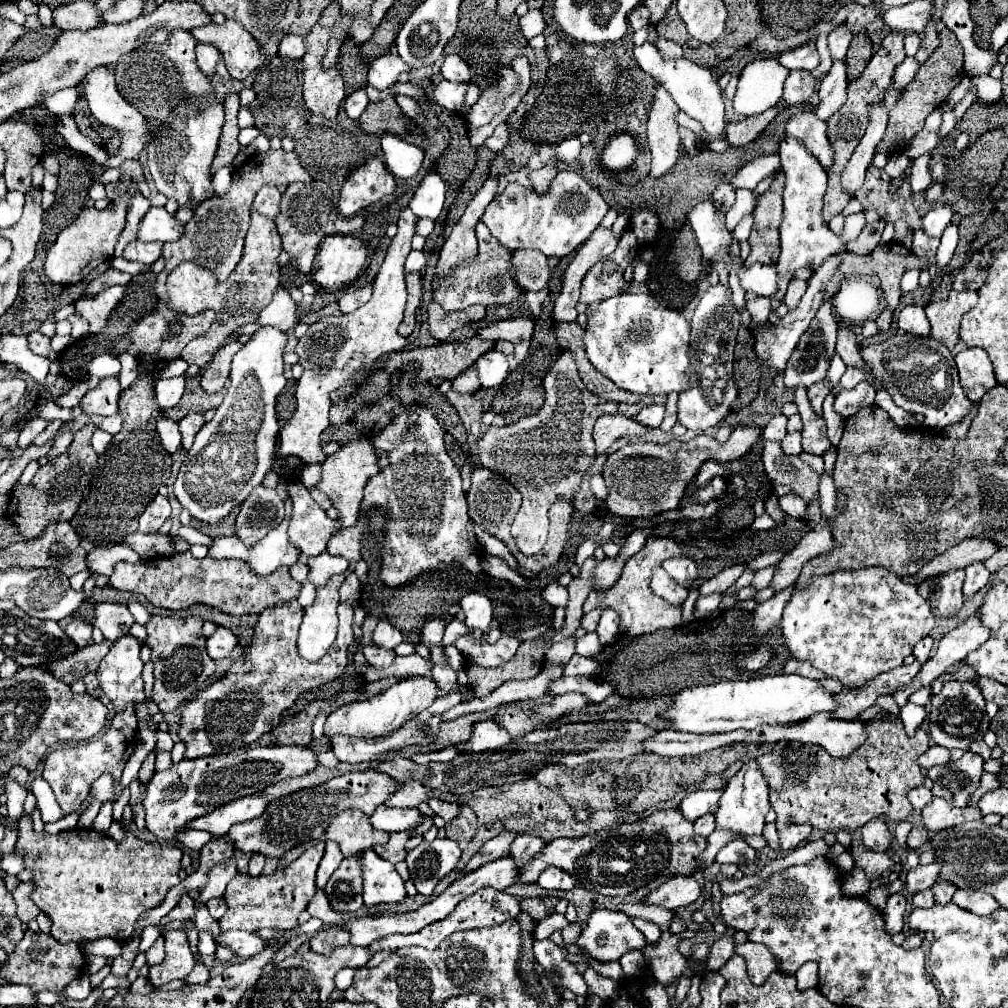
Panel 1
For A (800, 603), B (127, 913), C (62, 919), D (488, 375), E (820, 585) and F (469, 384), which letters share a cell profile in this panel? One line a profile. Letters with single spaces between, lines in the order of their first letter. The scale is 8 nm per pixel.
A E
B C
D
F

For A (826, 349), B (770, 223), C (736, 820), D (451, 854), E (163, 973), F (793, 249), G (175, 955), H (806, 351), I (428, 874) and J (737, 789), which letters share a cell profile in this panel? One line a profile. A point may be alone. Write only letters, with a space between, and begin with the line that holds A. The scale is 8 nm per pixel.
A H
B
C J
D I
E G
F

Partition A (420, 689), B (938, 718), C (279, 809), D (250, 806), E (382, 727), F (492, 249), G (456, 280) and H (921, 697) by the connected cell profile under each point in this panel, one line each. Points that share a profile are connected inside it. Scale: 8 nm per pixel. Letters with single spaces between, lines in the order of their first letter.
A E
B
C
D
F G
H

